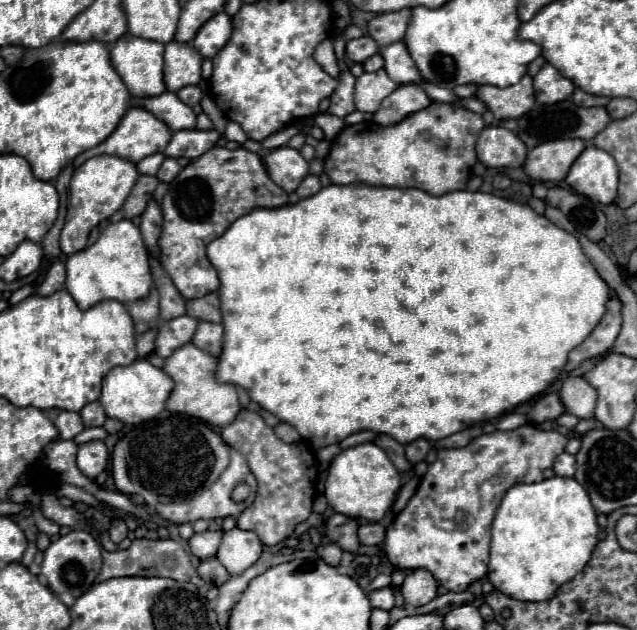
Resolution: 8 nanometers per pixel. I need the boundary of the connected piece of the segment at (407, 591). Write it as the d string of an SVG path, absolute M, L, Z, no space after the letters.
M415 569L405 577L405 581L401 585L401 593L405 597L405 603L419 607L419 605L425 605L431 599L435 599L437 581L427 569Z

